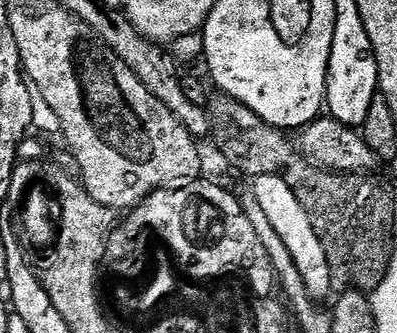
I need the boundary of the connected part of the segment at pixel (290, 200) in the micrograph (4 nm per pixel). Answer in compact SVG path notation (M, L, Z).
M264 174L252 179L251 192L259 200L267 220L271 220L271 228L279 232L279 240L287 244L287 252L291 252L291 260L295 260L295 268L299 268L299 276L303 276L303 284L307 284L307 292L313 298L325 300L329 290L334 289L331 268L327 268L327 252L323 252L323 244L319 236L315 236L315 228L311 228L311 220L307 212L303 212L303 204L299 204L299 196L287 188L287 180L277 174Z

